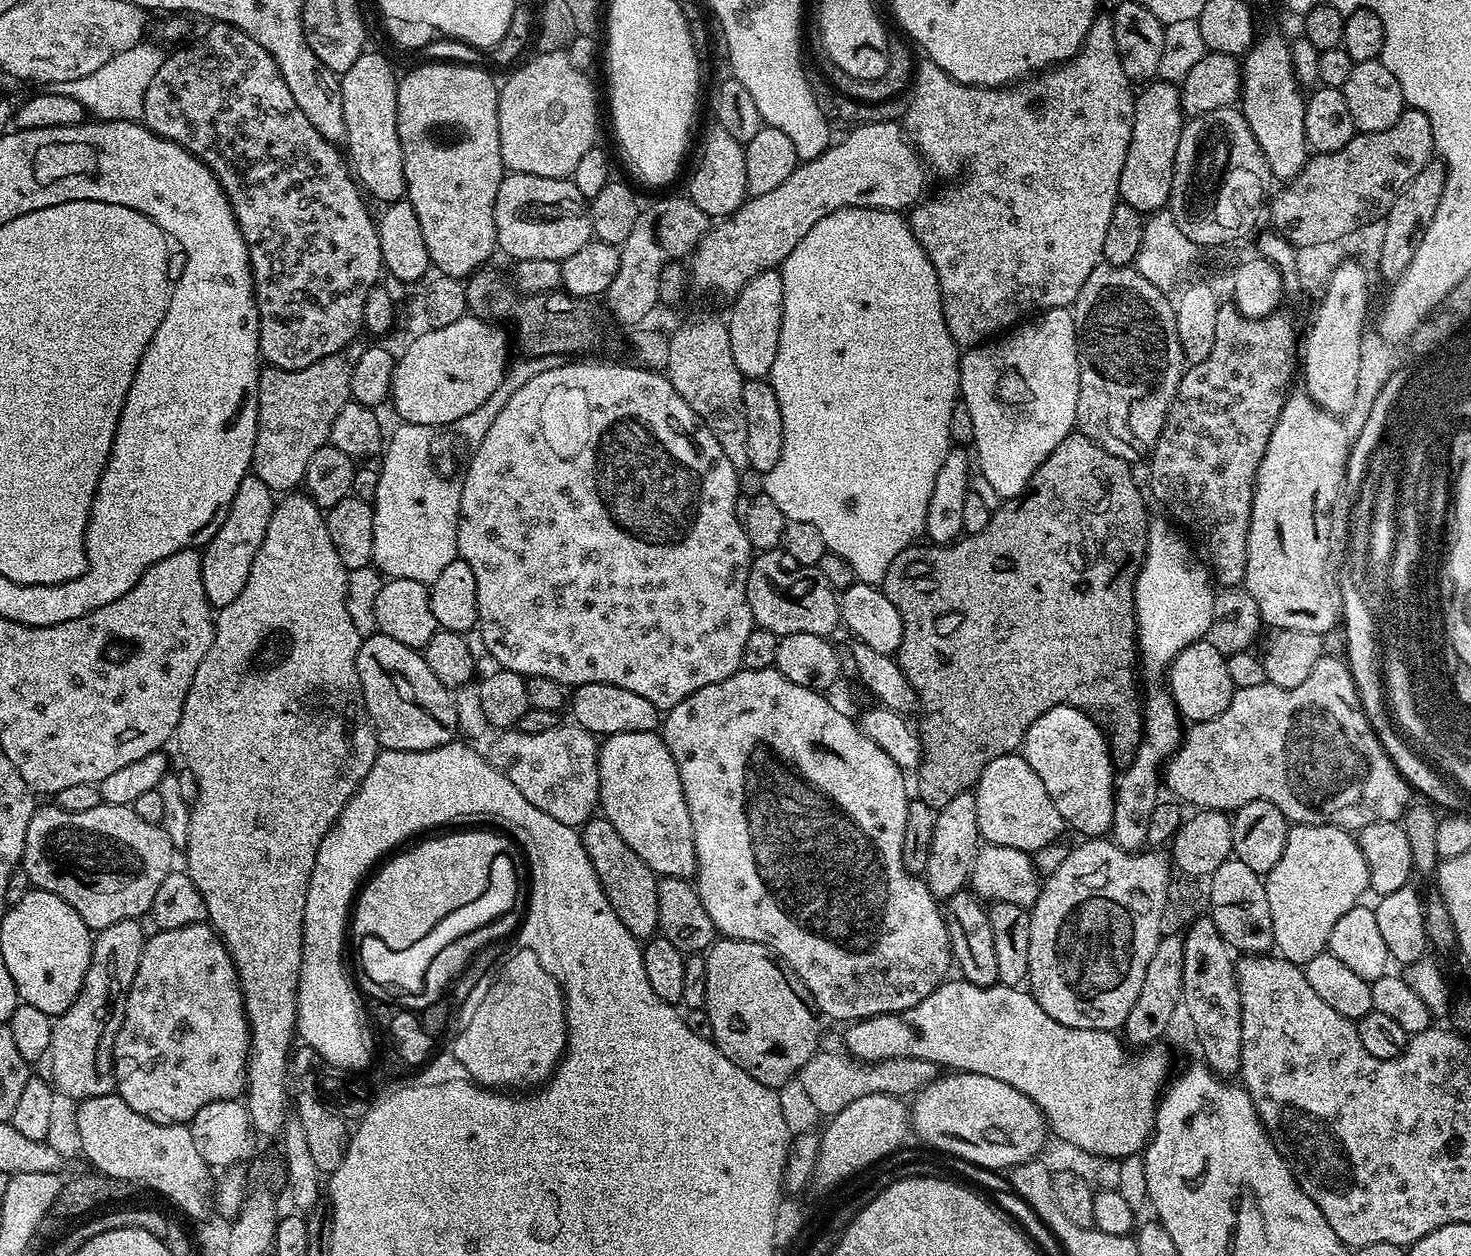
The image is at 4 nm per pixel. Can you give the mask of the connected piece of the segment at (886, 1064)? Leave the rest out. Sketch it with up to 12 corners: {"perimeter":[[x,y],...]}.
{"perimeter":[[817,1051],[798,1073],[824,1118],[866,1094],[915,1097],[926,1058]]}

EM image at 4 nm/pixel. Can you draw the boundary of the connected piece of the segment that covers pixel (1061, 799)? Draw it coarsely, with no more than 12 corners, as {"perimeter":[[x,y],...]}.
{"perimeter":[[1069,704],[1022,755],[1071,831],[1100,838],[1115,804],[1103,727]]}

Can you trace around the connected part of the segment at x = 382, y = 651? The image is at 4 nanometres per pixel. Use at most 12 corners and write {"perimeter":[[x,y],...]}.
{"perimeter":[[377,630],[356,668],[381,749],[457,739],[455,695]]}

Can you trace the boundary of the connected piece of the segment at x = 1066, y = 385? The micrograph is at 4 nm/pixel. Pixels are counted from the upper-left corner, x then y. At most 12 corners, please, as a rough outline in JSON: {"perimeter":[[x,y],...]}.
{"perimeter":[[1051,308],[960,357],[1001,501],[1076,428],[1080,348]]}

